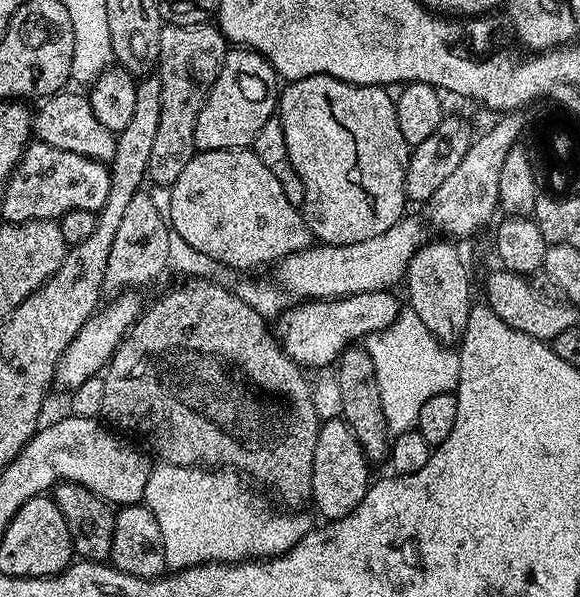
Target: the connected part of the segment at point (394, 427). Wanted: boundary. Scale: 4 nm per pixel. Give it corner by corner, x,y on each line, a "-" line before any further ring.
399,311
390,326
369,333
365,337
364,347
374,364
384,418
392,434
411,431
417,425
420,409
428,398
457,389
460,378
457,351
451,345
441,344
412,311

